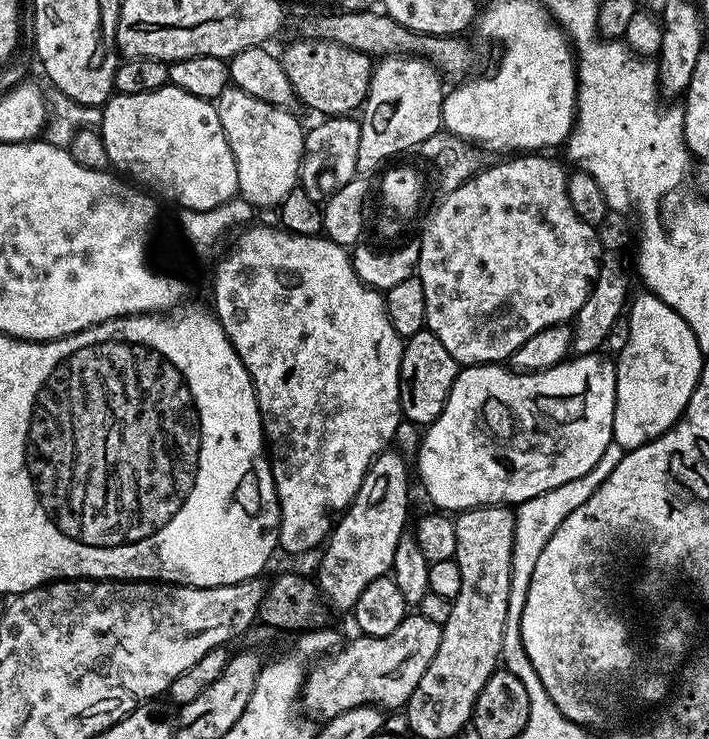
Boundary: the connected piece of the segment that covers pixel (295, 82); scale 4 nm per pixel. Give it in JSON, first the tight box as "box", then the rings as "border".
{"box":[279,38,374,117],"border":[[[299,38],[279,53],[282,70],[293,87],[295,99],[306,107],[321,112],[321,117],[347,117],[355,113],[368,97],[374,67],[373,57],[366,52],[342,46],[338,42]]]}

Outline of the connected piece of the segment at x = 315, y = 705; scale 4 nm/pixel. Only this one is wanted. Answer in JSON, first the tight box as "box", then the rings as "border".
{"box":[302,614,441,722],"border":[[[409,614],[404,617],[398,630],[394,630],[390,634],[385,636],[357,635],[357,640],[352,640],[349,644],[347,641],[339,650],[333,651],[327,658],[316,662],[321,662],[321,664],[316,664],[313,668],[311,665],[307,669],[302,689],[303,711],[313,721],[327,722],[346,710],[360,708],[364,704],[385,710],[403,709],[407,705],[410,694],[414,694],[414,686],[418,686],[418,682],[422,682],[422,674],[426,674],[426,666],[430,666],[430,658],[434,658],[434,654],[438,650],[440,629],[441,625],[430,622],[430,618],[419,614]]]}

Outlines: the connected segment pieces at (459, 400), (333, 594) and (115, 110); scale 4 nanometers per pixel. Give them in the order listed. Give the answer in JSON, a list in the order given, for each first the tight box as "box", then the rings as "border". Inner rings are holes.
[{"box":[414,354,616,514],"border":[[[596,354],[573,355],[552,368],[543,368],[537,372],[517,372],[503,363],[470,364],[461,367],[454,378],[454,386],[450,386],[450,394],[446,398],[446,406],[442,410],[442,414],[438,414],[436,421],[423,429],[420,447],[414,453],[416,468],[420,471],[420,484],[424,487],[424,492],[428,495],[432,506],[448,514],[459,514],[468,508],[481,506],[515,506],[546,490],[554,490],[554,486],[562,486],[562,482],[582,478],[582,474],[586,474],[586,470],[593,468],[598,462],[598,458],[602,458],[606,446],[613,443],[616,366],[611,359],[600,361],[600,358]]]},{"box":[318,451,408,609],"border":[[[399,451],[381,452],[369,466],[358,494],[337,519],[323,549],[325,552],[320,560],[320,576],[318,575],[318,587],[331,607],[333,604],[336,608],[352,609],[358,602],[358,594],[362,594],[362,590],[366,590],[366,586],[370,586],[374,578],[382,578],[391,573],[394,550],[398,550],[398,542],[405,535],[404,523],[408,520],[408,468],[404,462],[405,457]]]},{"box":[98,86,239,212],"border":[[[165,86],[146,94],[113,94],[108,97],[108,103],[102,109],[98,131],[104,139],[108,163],[117,173],[131,178],[157,197],[165,196],[166,199],[181,204],[181,209],[194,212],[205,212],[222,206],[239,193],[238,166],[226,142],[222,122],[218,122],[213,101],[186,94],[186,90],[181,88]]]}]

